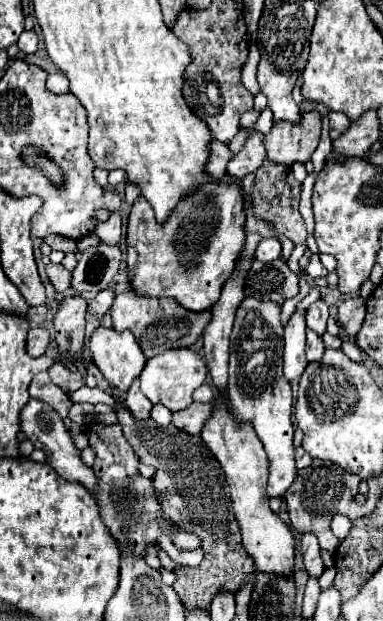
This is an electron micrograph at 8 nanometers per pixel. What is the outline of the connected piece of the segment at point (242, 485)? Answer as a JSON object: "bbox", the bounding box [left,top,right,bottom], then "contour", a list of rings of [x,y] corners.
{"bbox":[201,390,295,578],"contour":[[[217,390],[217,400],[213,402],[213,412],[201,430],[201,438],[225,472],[227,484],[231,488],[233,512],[241,528],[243,548],[253,560],[255,570],[263,574],[277,574],[281,578],[291,578],[295,566],[295,538],[289,526],[283,524],[281,518],[273,514],[269,508],[269,498],[265,492],[269,474],[267,454],[259,438],[255,436],[253,426],[247,422],[235,422],[227,392],[221,394]]]}

